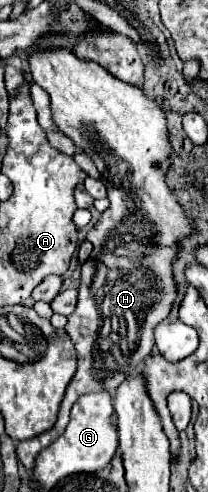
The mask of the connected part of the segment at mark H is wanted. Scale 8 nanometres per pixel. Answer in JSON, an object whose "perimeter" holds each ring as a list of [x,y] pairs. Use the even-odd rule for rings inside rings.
{"perimeter":[[[56,47],[46,51],[32,51],[32,55],[28,57],[28,63],[30,63],[32,79],[50,95],[50,111],[52,111],[54,123],[100,169],[100,181],[106,183],[108,199],[110,199],[110,207],[100,215],[100,221],[88,233],[88,241],[94,245],[94,249],[88,261],[82,265],[78,305],[66,323],[66,333],[70,335],[78,351],[78,369],[62,399],[56,425],[50,431],[38,437],[20,441],[16,445],[20,461],[24,463],[26,469],[32,469],[34,457],[64,433],[68,425],[70,409],[80,395],[96,393],[96,391],[114,393],[120,387],[120,383],[126,377],[134,375],[138,371],[138,365],[152,353],[154,327],[168,317],[170,307],[174,303],[172,261],[178,251],[176,243],[180,237],[190,235],[192,227],[184,217],[184,211],[180,209],[178,201],[174,199],[174,195],[164,183],[164,171],[168,169],[166,157],[170,153],[164,111],[154,101],[146,99],[140,87],[114,79],[114,75],[98,67],[98,63],[90,59],[80,59],[70,49]],[[126,183],[130,183],[132,187],[128,189]],[[112,231],[124,231],[124,245],[108,243]]]}

